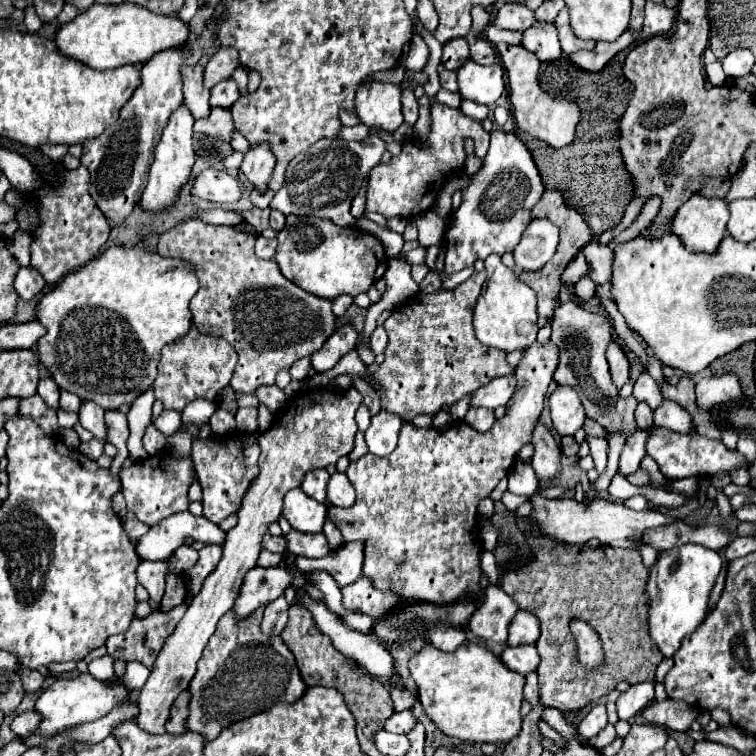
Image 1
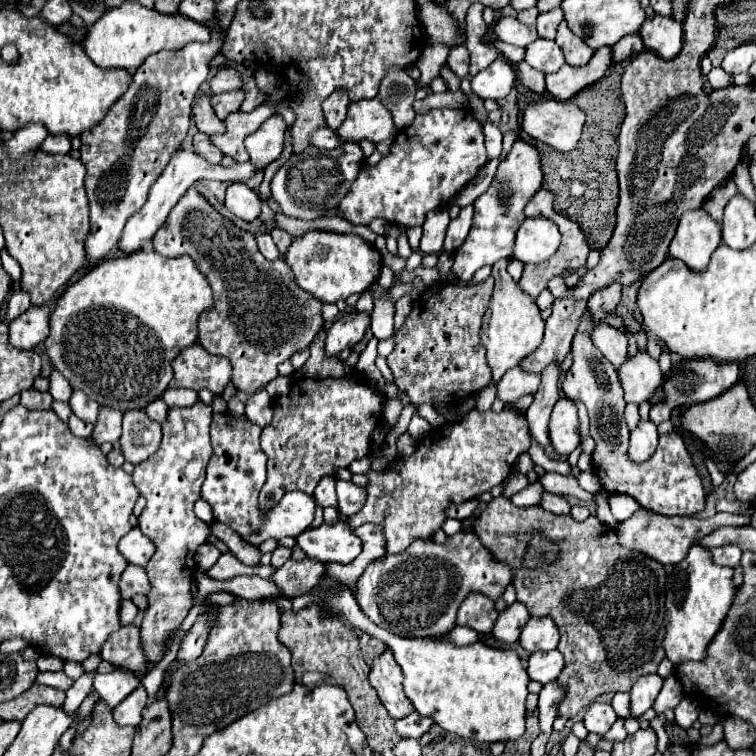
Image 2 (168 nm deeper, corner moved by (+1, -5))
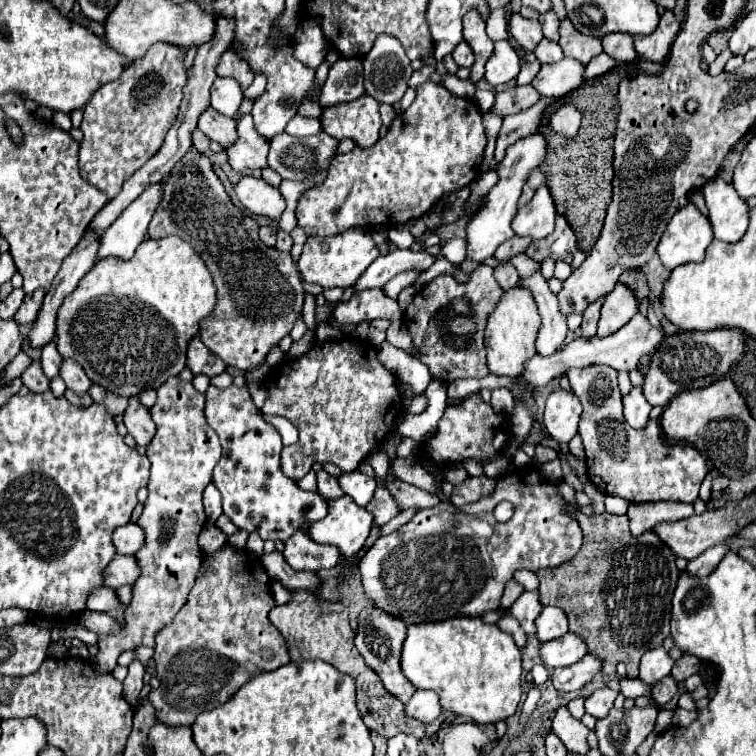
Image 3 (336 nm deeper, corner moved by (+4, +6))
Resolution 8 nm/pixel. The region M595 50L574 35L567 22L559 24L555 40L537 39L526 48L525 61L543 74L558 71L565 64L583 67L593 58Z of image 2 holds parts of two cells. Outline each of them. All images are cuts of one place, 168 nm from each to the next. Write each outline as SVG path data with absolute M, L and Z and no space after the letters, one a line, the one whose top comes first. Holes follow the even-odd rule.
M565 20L559 24L554 41L563 50L565 62L571 67L586 66L595 54L596 49L588 47L578 35L574 35Z
M543 38L530 43L526 48L525 61L543 74L558 71L566 64L563 50L559 48L556 41Z

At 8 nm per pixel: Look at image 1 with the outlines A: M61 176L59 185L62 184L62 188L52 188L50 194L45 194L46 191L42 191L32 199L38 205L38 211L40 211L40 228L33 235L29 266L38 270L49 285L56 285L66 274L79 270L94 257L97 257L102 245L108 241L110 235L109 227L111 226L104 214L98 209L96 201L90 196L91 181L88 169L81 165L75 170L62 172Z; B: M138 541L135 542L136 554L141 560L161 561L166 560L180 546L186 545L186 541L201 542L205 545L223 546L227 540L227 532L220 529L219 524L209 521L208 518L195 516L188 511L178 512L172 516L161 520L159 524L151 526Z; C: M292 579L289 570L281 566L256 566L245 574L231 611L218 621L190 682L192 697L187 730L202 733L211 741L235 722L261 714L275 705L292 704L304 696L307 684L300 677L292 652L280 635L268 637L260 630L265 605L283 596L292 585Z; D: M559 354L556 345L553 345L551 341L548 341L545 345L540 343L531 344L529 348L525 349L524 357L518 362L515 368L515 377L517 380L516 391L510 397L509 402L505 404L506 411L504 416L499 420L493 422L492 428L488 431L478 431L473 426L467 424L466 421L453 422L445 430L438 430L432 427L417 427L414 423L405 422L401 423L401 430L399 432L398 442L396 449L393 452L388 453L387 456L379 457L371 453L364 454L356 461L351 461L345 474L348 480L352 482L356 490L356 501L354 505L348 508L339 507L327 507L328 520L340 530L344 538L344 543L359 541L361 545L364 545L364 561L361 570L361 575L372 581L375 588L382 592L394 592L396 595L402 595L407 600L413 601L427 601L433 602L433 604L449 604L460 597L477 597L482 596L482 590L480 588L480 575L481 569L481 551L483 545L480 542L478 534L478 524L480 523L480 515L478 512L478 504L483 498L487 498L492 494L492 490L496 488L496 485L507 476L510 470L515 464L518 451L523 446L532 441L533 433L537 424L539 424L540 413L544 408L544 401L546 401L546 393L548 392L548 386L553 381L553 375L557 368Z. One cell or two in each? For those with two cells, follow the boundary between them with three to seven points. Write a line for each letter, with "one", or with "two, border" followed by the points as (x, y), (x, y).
A: one
B: one
C: two, border (263, 607), (257, 608), (239, 620), (231, 611)
D: one

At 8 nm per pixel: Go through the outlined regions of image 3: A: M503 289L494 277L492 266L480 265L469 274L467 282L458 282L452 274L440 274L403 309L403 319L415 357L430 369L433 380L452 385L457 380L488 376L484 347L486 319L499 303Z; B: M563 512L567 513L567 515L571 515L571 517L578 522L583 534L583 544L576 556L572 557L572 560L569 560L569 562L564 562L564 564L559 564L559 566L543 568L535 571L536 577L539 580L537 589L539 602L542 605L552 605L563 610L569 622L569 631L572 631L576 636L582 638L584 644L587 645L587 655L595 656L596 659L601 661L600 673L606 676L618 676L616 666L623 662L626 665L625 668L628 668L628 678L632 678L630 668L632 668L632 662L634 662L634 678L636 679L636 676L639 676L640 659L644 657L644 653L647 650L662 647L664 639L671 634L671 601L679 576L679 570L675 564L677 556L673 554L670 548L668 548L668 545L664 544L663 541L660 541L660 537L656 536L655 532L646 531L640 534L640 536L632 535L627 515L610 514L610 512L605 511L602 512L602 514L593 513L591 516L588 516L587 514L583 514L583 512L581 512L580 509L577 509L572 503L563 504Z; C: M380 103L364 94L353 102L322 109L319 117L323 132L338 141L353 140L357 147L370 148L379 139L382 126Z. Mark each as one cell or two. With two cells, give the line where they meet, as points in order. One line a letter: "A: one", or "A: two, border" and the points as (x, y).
A: one
B: one
C: one

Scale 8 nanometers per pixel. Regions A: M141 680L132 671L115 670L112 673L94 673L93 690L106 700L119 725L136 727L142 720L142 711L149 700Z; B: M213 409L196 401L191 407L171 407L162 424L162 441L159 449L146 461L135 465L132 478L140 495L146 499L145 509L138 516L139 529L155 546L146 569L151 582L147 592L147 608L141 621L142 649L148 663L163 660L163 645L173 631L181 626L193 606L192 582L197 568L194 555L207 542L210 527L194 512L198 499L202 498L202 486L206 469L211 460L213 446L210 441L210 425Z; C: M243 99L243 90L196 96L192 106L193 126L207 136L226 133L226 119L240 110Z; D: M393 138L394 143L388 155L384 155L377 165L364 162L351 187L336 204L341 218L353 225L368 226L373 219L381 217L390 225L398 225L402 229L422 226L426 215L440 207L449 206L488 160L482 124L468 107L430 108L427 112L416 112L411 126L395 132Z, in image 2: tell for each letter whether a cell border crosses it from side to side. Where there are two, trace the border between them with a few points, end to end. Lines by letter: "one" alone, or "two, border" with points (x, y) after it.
A: two, border (139, 683), (126, 696), (113, 710)
B: one
C: two, border (210, 96), (209, 102), (214, 114), (224, 122)
D: one

